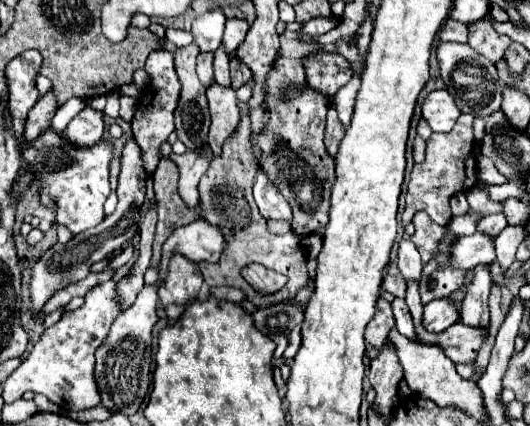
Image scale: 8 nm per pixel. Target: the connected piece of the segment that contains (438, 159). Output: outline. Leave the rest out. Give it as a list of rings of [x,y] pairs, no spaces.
[[[462,114],[452,132],[432,134],[426,146],[426,160],[414,164],[410,174],[410,184],[406,192],[406,208],[402,214],[402,226],[406,226],[418,210],[426,210],[430,218],[438,224],[448,224],[452,220],[450,198],[460,192],[468,192],[476,184],[476,158],[474,156],[474,134],[472,134],[472,114]]]

